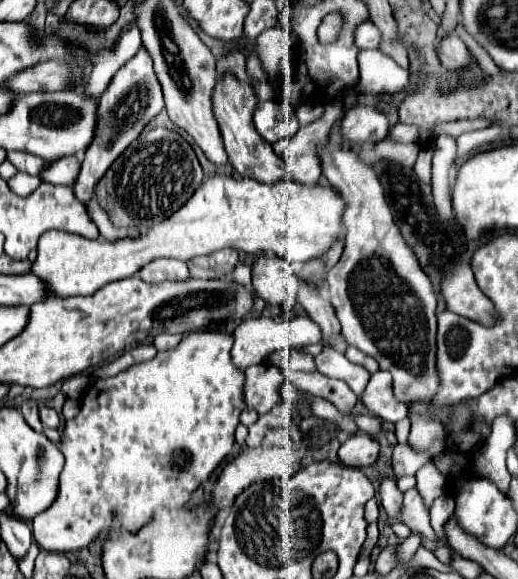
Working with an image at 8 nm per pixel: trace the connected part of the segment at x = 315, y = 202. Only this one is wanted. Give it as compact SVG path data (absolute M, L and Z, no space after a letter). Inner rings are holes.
M212 176L198 186L198 190L180 210L176 210L164 222L158 222L152 228L142 230L138 236L108 242L108 240L88 240L84 236L60 230L44 232L38 242L38 256L30 268L30 274L38 276L46 284L50 296L68 298L68 296L88 296L100 290L100 286L108 282L132 278L156 258L176 258L188 262L196 256L208 256L222 248L234 248L254 256L274 252L284 260L288 260L290 264L304 264L310 258L322 256L336 242L336 238L340 236L342 212L344 212L344 200L340 198L340 194L336 194L332 188L324 188L318 184L304 186L292 182L290 178L280 180L276 184L262 184L253 178Z

